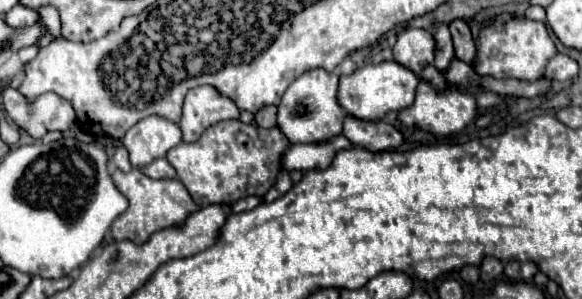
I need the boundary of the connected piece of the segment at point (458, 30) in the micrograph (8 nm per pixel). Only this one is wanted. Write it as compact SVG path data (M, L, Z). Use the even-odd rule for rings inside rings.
M453 20L449 24L449 30L451 30L451 36L453 36L453 48L455 48L455 56L467 64L473 62L475 58L475 52L477 52L477 46L475 46L475 40L471 36L471 30L467 26L465 20Z

